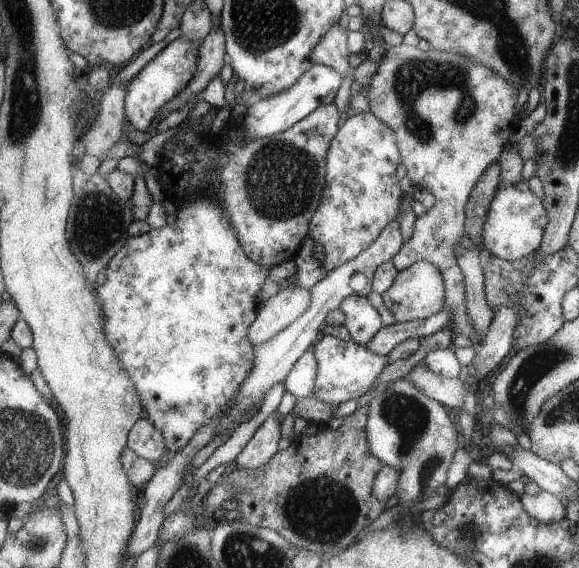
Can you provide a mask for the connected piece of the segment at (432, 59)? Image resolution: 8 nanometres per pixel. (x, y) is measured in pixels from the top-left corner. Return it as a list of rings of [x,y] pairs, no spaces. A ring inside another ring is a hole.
[[[384,42],[382,44],[376,44],[373,43],[375,45],[380,45],[385,49],[384,54],[382,55],[381,60],[379,61],[379,66],[378,69],[376,70],[376,73],[373,76],[373,80],[371,81],[371,84],[368,86],[368,102],[369,102],[369,106],[370,106],[370,111],[371,113],[373,113],[377,118],[380,118],[387,126],[391,127],[391,130],[393,130],[393,132],[395,133],[399,148],[400,148],[400,153],[402,156],[402,164],[405,166],[406,170],[407,170],[407,180],[410,181],[411,185],[416,185],[416,187],[420,188],[420,189],[426,189],[427,191],[431,192],[431,194],[433,194],[435,196],[435,205],[433,206],[433,208],[431,208],[429,210],[429,212],[424,213],[423,215],[421,215],[420,217],[418,217],[418,219],[416,220],[416,227],[415,230],[413,231],[412,237],[409,240],[406,240],[404,242],[403,248],[401,248],[401,250],[399,251],[398,255],[395,255],[393,257],[393,264],[395,264],[395,266],[397,266],[397,268],[399,270],[403,270],[406,268],[409,268],[409,266],[411,266],[412,264],[415,264],[415,262],[420,261],[420,260],[426,260],[427,262],[433,263],[435,266],[438,266],[441,269],[442,274],[444,275],[444,281],[446,284],[446,305],[444,306],[445,309],[447,309],[450,314],[452,315],[452,322],[450,325],[451,331],[453,332],[453,336],[467,336],[467,338],[470,339],[471,342],[471,346],[473,348],[475,347],[479,347],[482,344],[482,336],[477,332],[477,329],[473,326],[472,320],[470,319],[470,314],[468,313],[468,298],[466,297],[466,290],[467,290],[467,286],[466,286],[466,282],[465,282],[465,275],[464,275],[464,271],[462,270],[462,268],[460,267],[460,263],[457,260],[457,247],[460,245],[460,240],[467,235],[467,230],[466,230],[466,220],[467,220],[467,215],[466,215],[466,204],[469,202],[469,197],[470,194],[472,193],[473,188],[475,188],[475,185],[477,184],[478,178],[481,178],[481,175],[485,172],[486,168],[489,168],[489,166],[491,166],[494,162],[497,162],[500,160],[500,156],[501,153],[504,152],[504,148],[505,145],[507,145],[507,140],[509,140],[509,136],[511,136],[511,134],[514,133],[515,127],[517,125],[517,122],[519,121],[519,114],[515,114],[515,104],[517,104],[517,89],[512,85],[512,83],[507,82],[507,79],[504,79],[503,77],[501,77],[500,75],[498,75],[496,73],[496,71],[491,70],[491,67],[485,66],[484,64],[481,64],[477,61],[473,61],[470,58],[464,57],[463,55],[460,55],[459,53],[454,53],[451,51],[438,51],[437,49],[433,49],[433,48],[428,48],[427,51],[423,51],[421,50],[421,48],[417,48],[411,45],[405,45],[403,43],[401,43],[400,45],[396,45],[393,47],[389,47],[388,45],[386,45]]]

